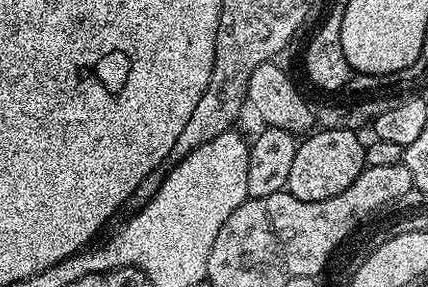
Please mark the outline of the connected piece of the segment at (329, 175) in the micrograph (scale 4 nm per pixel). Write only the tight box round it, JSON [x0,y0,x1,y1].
[286,128,367,202]

